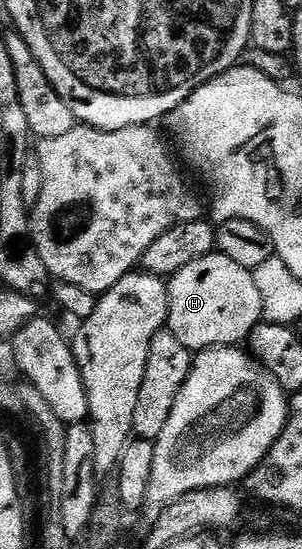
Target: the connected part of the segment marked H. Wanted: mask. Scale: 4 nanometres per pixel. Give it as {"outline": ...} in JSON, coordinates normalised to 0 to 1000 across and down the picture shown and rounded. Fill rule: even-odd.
{"outline":[[[722,459],[705,463],[682,463],[652,474],[639,474],[626,481],[613,481],[613,488],[573,501],[563,508],[553,525],[553,545],[560,546],[560,561],[553,563],[553,592],[550,599],[573,605],[573,612],[586,612],[586,619],[599,619],[599,627],[613,627],[613,634],[636,641],[666,638],[699,638],[712,630],[791,630],[815,625],[828,617],[831,608],[844,603],[848,594],[871,585],[871,563],[864,561],[864,532],[851,532],[851,517],[844,515],[844,503],[834,494],[798,488],[798,481],[778,479],[775,474],[758,474],[758,466],[728,463]]]}

